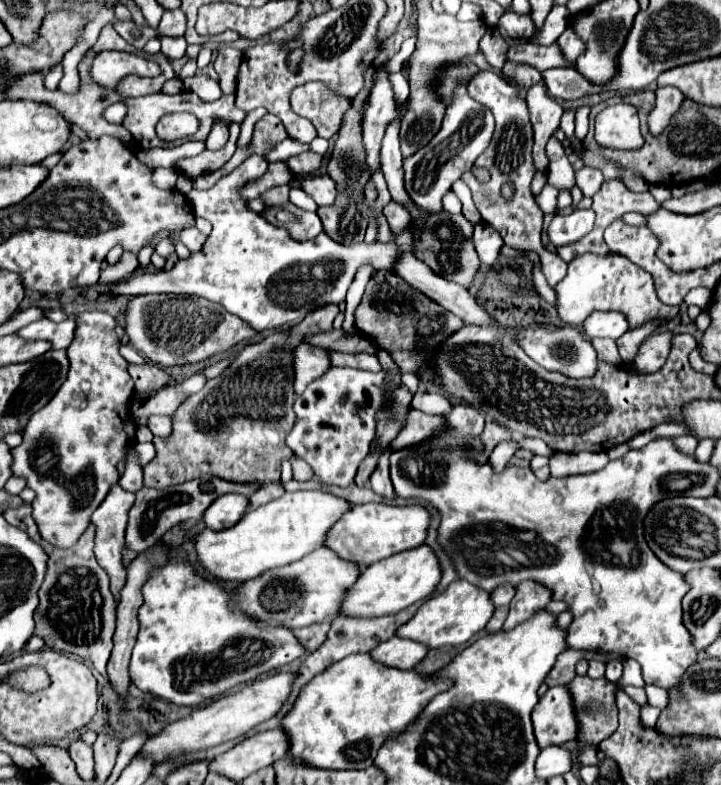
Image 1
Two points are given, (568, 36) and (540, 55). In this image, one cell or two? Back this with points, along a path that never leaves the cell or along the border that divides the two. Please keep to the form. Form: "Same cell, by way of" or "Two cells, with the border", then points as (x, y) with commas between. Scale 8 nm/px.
Two cells, with the border (557, 43), (559, 48), (561, 48), (563, 57), (570, 66)

